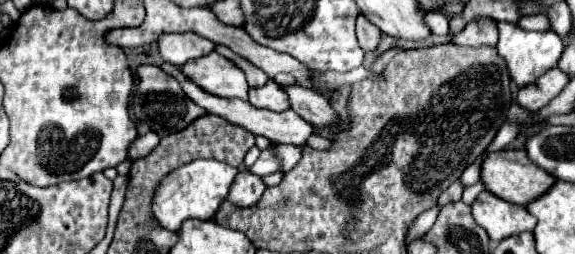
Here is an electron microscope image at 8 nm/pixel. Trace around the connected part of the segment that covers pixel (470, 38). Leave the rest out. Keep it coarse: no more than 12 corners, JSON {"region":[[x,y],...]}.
{"region":[[467,23],[457,47],[497,47],[497,23]]}

